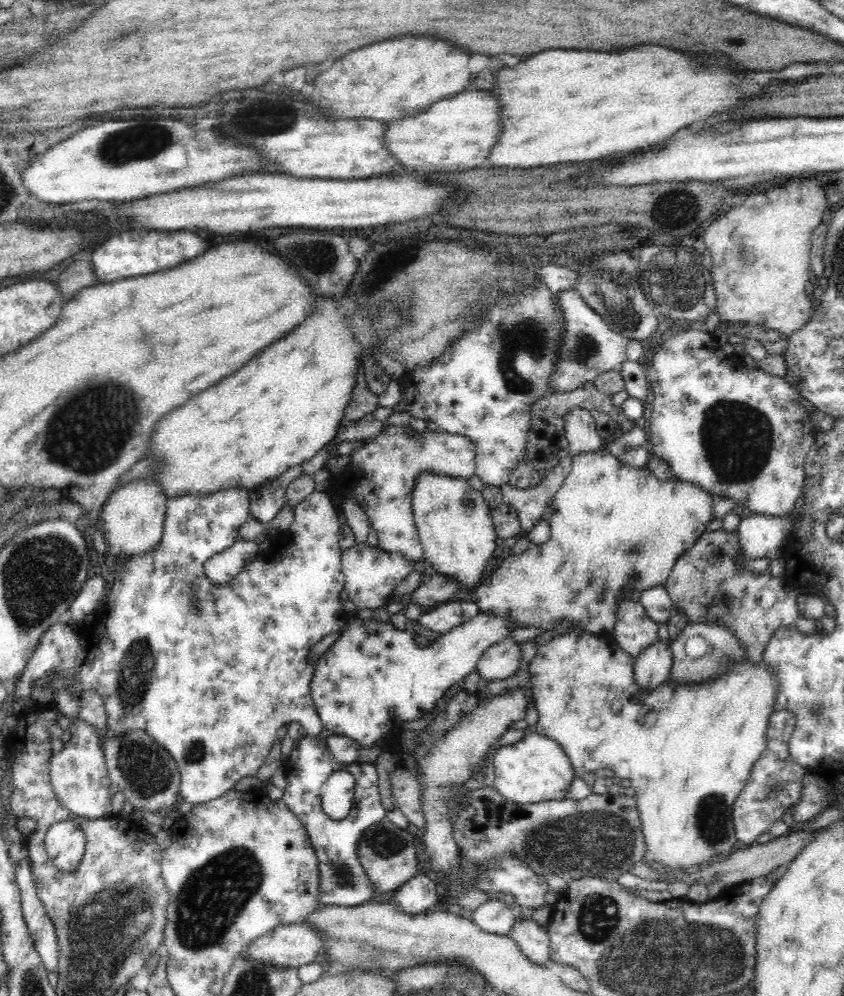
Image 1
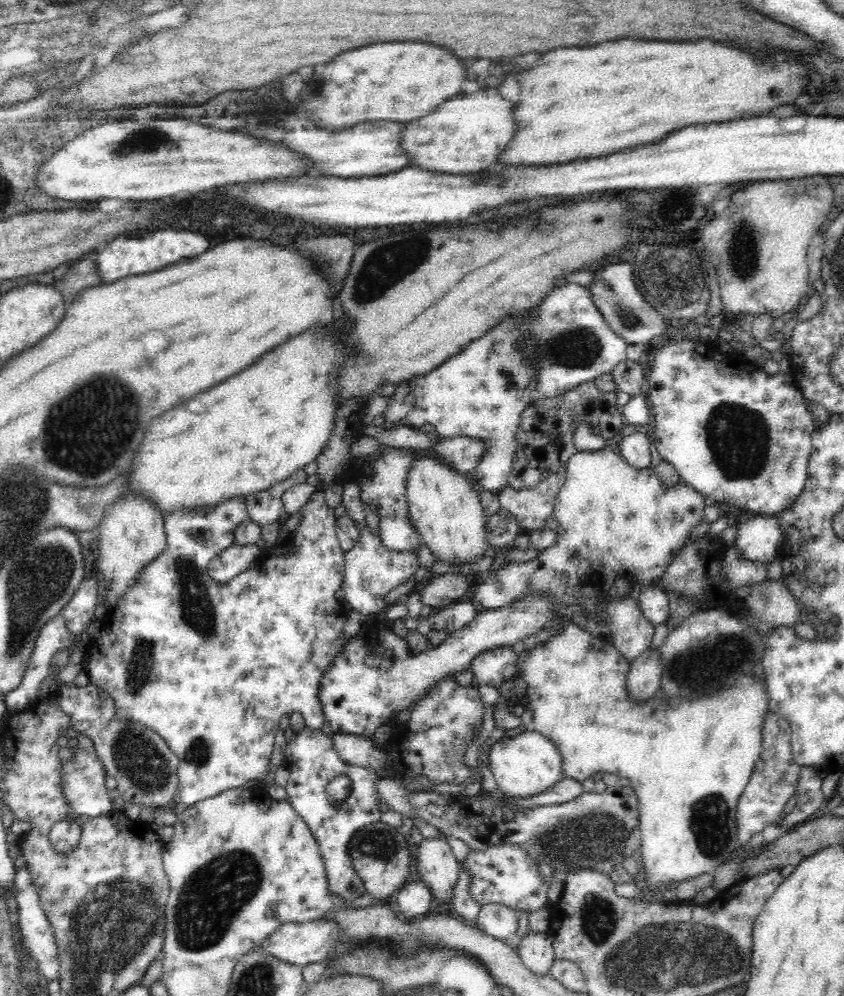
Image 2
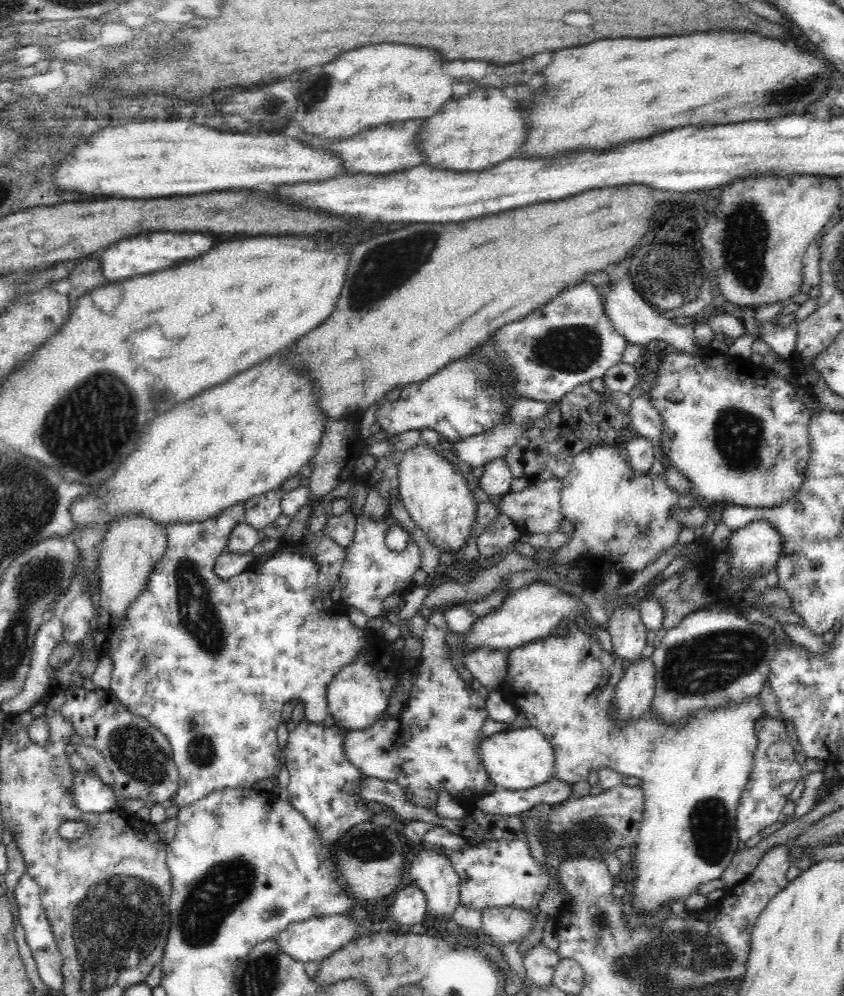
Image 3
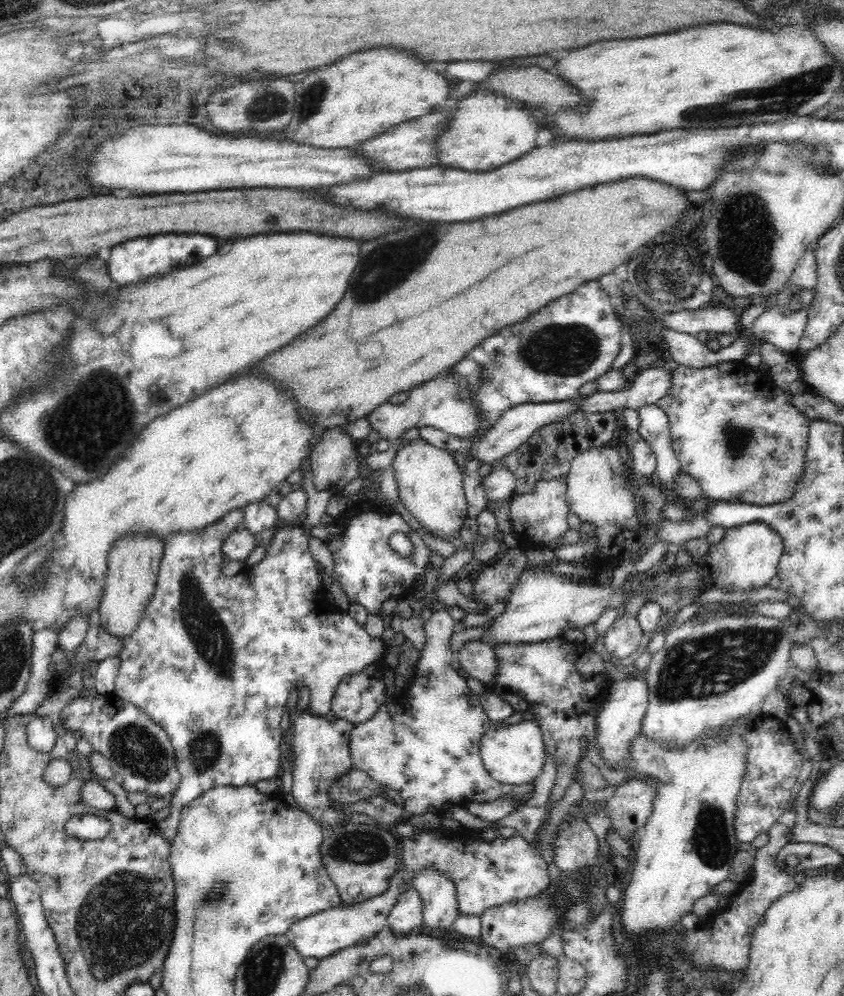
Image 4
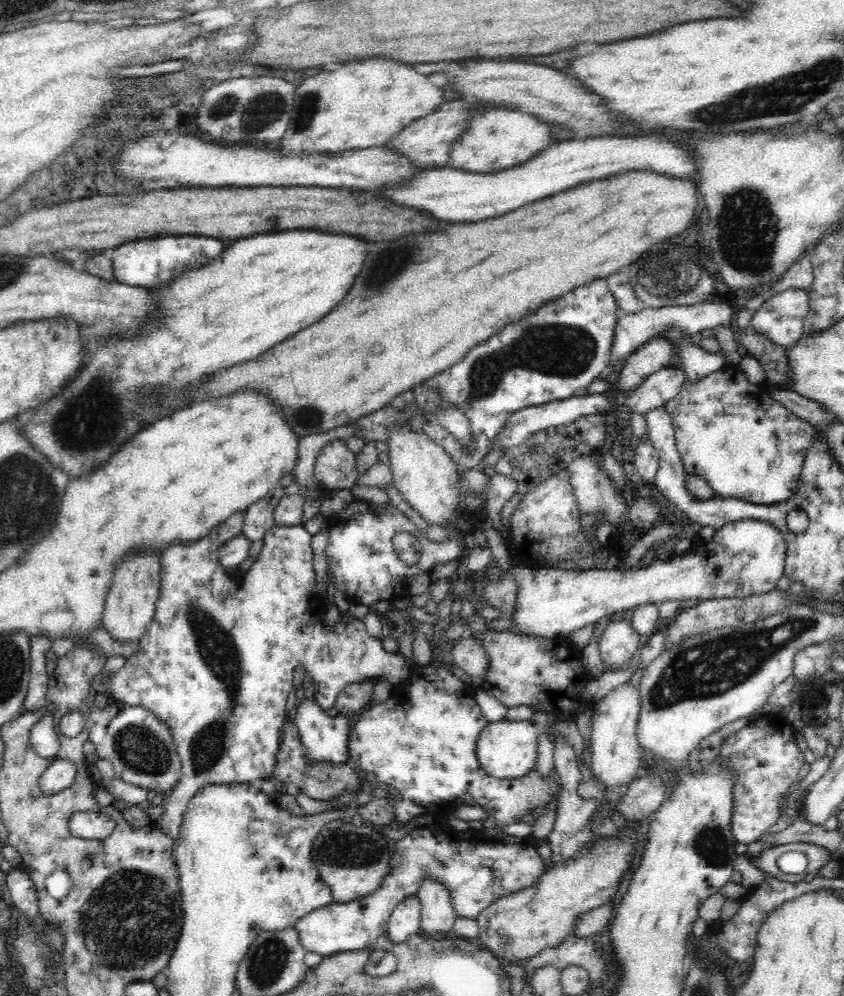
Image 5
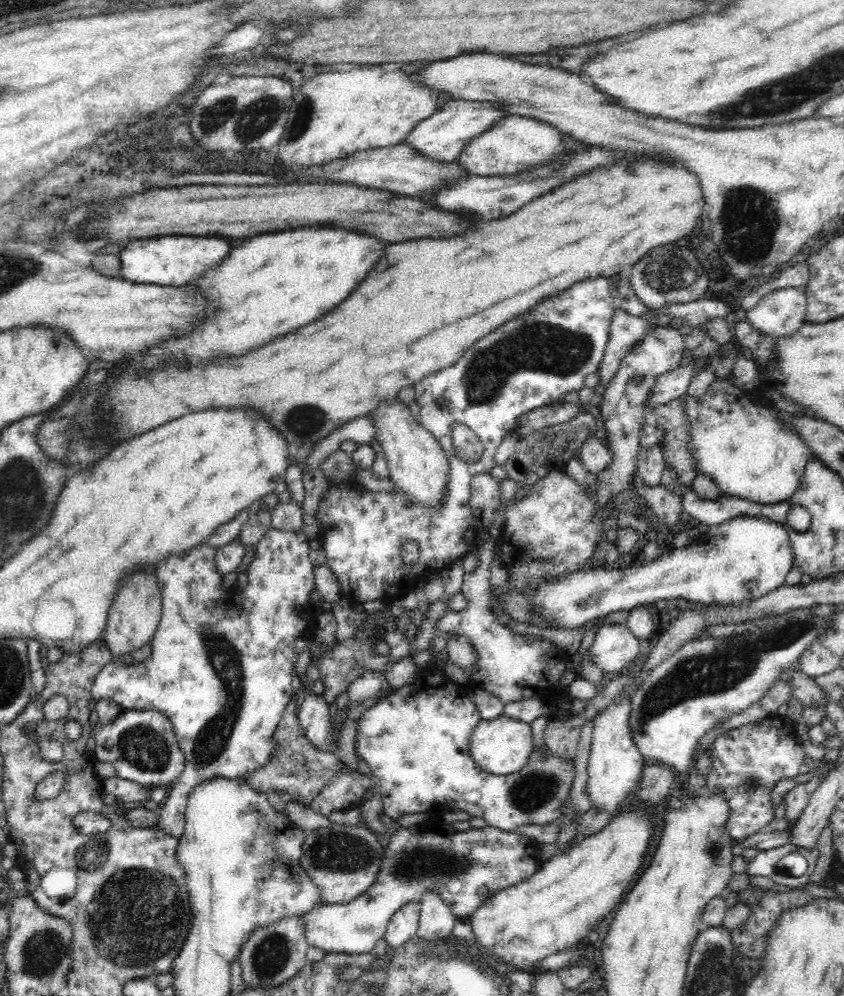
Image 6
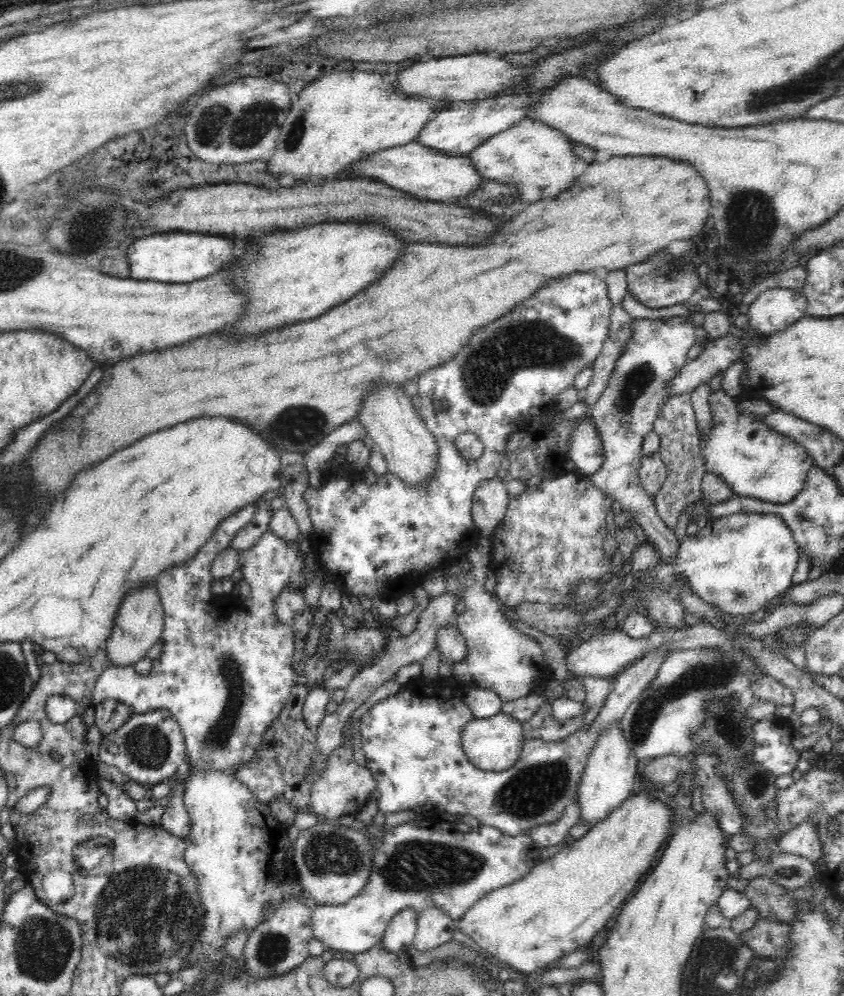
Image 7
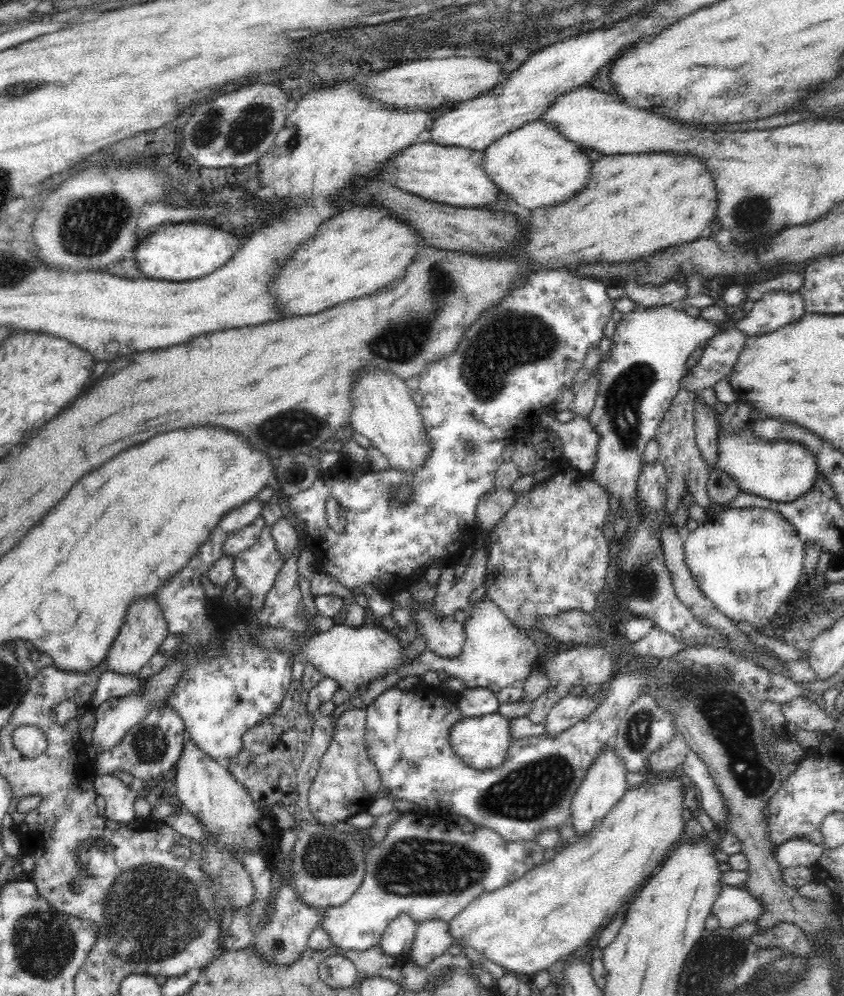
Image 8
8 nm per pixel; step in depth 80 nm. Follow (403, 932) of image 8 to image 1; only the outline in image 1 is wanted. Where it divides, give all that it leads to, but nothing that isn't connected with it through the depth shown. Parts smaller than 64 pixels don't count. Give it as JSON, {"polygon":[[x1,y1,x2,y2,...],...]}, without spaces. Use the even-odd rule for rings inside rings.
{"polygon":[[413,876,394,892,393,899,400,911,410,915,422,914,428,912,432,904,436,904,436,885,430,876]]}

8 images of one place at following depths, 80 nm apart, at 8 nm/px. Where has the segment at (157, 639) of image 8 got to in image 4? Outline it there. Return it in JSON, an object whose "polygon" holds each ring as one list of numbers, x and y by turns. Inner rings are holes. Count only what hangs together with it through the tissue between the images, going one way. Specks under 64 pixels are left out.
{"polygon":[[126,536,120,538,114,550,109,552,106,585,98,608,101,624,108,634,120,639,128,638,138,628,141,618,145,617,145,608,158,584,164,544,154,536]]}

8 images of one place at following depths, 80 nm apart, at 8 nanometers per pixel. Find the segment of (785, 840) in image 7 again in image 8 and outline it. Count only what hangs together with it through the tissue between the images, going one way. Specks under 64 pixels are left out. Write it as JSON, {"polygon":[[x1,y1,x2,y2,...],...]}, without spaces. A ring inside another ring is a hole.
{"polygon":[[792,839,775,849,775,859,782,873,792,867,815,869,822,851,821,846,814,845,806,839]]}

